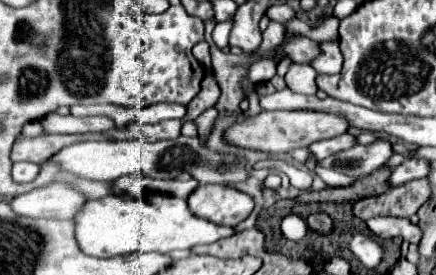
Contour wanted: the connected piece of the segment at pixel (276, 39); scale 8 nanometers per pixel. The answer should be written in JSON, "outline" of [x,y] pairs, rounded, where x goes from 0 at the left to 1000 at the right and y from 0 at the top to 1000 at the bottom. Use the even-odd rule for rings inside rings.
{"outline":[[[619,76],[612,105],[601,116],[601,156],[585,193],[606,193],[624,171],[640,167],[649,135],[649,95],[633,76]]]}

